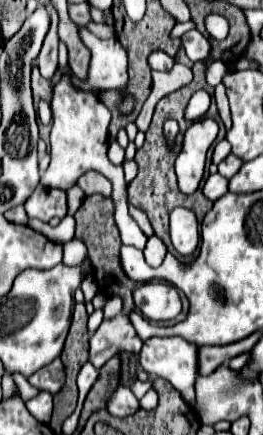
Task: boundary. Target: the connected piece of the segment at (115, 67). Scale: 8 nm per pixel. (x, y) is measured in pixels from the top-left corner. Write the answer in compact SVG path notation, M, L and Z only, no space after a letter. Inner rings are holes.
M81 28L81 40L91 50L87 80L77 80L77 76L73 76L69 68L63 68L61 76L69 74L75 88L89 90L89 92L95 92L97 84L101 90L107 90L107 88L123 90L127 82L127 54L119 44L119 40L117 38L101 40L91 32L87 32L85 28Z

